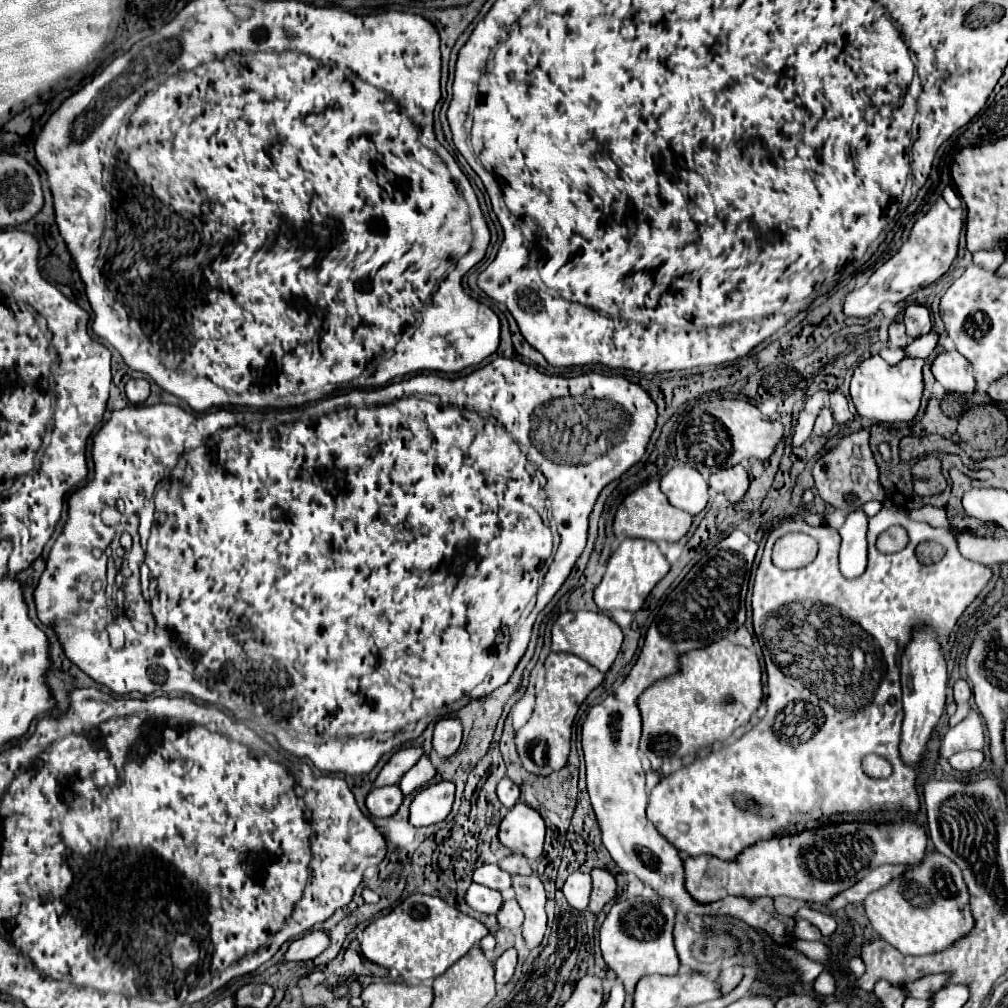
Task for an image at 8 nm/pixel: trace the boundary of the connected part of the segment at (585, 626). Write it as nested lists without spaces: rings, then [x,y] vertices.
[[[589,610],[563,612],[555,620],[553,630],[551,630],[551,650],[553,652],[571,652],[571,654],[583,658],[585,662],[589,662],[591,666],[595,666],[597,670],[601,670],[603,674],[615,662],[615,658],[621,650],[621,644],[623,644],[621,628],[603,612],[589,612]]]

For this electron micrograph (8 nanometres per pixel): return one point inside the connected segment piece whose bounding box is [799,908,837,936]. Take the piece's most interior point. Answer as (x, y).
(826, 923)

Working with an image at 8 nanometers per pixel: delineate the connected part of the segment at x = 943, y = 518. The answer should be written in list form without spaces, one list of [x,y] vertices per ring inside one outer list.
[[[923,506],[919,510],[911,510],[911,518],[919,520],[919,522],[925,522],[925,524],[929,524],[933,528],[947,528],[947,530],[951,530],[949,518],[947,518],[947,514],[945,514],[943,508]]]

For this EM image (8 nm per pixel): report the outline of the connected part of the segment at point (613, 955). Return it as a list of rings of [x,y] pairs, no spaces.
[[[631,898],[615,902],[599,930],[601,952],[607,966],[623,980],[627,994],[633,994],[635,984],[645,974],[665,974],[673,976],[679,972],[679,956],[673,944],[675,910],[669,902],[657,898],[657,902],[647,902],[643,898]]]

